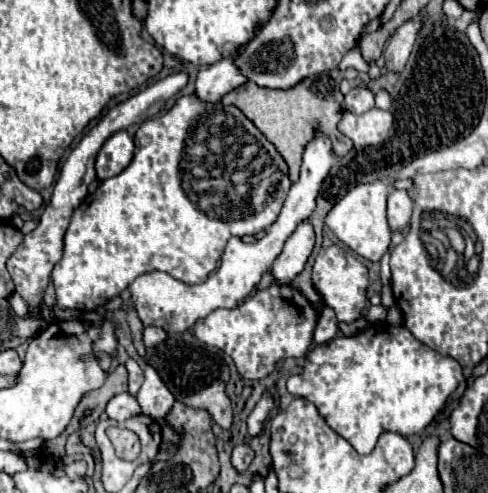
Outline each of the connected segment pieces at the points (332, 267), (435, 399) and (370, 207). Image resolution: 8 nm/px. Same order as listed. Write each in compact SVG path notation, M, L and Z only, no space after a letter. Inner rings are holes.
M340 246L322 248L314 260L312 282L316 292L322 296L324 304L336 312L338 322L352 324L362 318L362 310L366 306L366 288L368 288L368 268L358 262L354 256L346 254Z
M372 324L370 328L354 336L338 336L328 344L314 346L306 354L302 374L290 376L288 392L310 400L334 432L348 440L356 448L356 452L368 454L376 446L380 432L390 430L412 436L424 430L446 404L450 394L462 384L462 380L462 366L454 358L442 356L436 350L428 348L426 344L416 340L406 326Z
M372 182L372 184L358 184L352 188L326 216L326 226L334 232L334 236L344 242L350 250L358 256L378 262L390 246L392 232L386 220L386 198L388 198L388 184Z

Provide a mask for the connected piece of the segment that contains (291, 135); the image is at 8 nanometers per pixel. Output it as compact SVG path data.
M328 70L322 74L312 74L304 78L300 84L288 90L270 90L270 88L260 88L258 84L246 82L240 88L228 92L222 98L222 104L232 104L242 110L242 114L254 122L254 126L276 146L280 156L286 160L290 168L290 180L298 180L298 170L300 170L300 160L304 152L304 144L312 140L312 132L320 128L322 132L328 132L332 136L332 144L336 148L336 156L344 156L344 152L352 150L352 142L338 130L340 122L340 102L344 100L340 92L340 82L344 78L342 70Z

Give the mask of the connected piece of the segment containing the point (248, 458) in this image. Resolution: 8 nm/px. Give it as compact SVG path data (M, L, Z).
M248 444L234 446L234 450L232 450L232 464L234 464L234 468L238 472L246 472L246 468L252 462L252 458L254 458L254 452L252 452L252 448Z

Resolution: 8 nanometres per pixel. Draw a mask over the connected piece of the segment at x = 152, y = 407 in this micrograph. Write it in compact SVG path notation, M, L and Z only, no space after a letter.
M152 366L144 368L144 384L142 384L136 398L142 408L142 414L152 416L152 420L166 418L168 412L172 410L172 404L174 404L174 396L164 386L164 382L160 380L158 372Z

